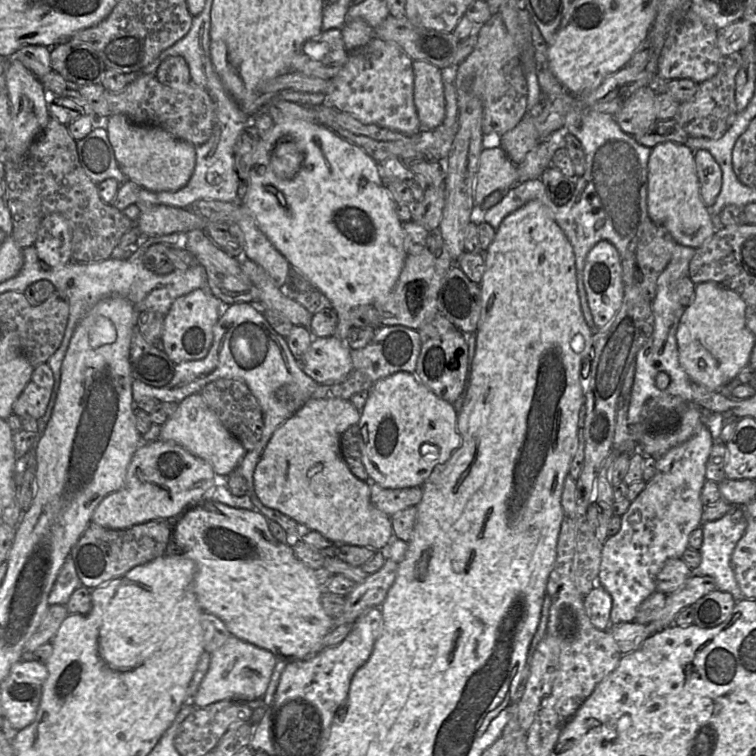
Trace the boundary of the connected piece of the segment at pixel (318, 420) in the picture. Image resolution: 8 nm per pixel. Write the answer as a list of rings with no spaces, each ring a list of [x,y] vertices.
[[[310,398],[273,433],[254,471],[254,490],[263,505],[280,511],[335,544],[384,551],[393,539],[391,517],[372,504],[369,484],[359,480],[350,471],[341,453],[342,434],[349,427],[358,424],[360,416],[361,412],[350,399]]]

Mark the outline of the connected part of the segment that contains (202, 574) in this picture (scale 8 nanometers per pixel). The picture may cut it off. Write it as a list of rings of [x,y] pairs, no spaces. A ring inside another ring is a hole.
[[[204,497],[190,504],[181,515],[173,521],[172,538],[168,553],[182,554],[193,560],[196,564],[194,578],[194,592],[202,612],[208,612],[220,618],[231,635],[236,638],[265,649],[277,658],[287,663],[301,661],[315,655],[320,649],[320,643],[324,636],[333,628],[332,618],[325,612],[321,604],[321,595],[324,590],[318,587],[314,579],[314,570],[299,561],[293,553],[292,547],[287,543],[281,543],[274,538],[268,528],[268,519],[261,513],[247,509],[233,508]]]

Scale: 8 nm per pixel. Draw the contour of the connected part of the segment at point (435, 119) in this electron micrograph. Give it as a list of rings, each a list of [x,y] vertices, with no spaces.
[[[413,61],[414,104],[422,129],[435,129],[445,118],[445,95],[441,69]]]

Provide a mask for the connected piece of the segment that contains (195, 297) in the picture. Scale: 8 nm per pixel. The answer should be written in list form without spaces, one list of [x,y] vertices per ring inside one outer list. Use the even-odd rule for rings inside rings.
[[[195,289],[174,300],[167,314],[164,315],[161,336],[162,349],[175,364],[200,360],[208,354],[213,342],[214,326],[219,319],[219,300],[210,289]]]

